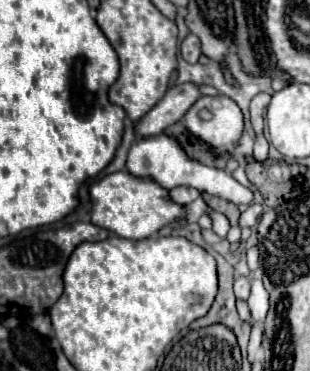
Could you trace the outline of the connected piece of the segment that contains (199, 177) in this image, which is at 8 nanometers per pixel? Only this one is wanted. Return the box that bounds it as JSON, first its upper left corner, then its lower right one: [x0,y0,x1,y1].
[126,134,252,204]

